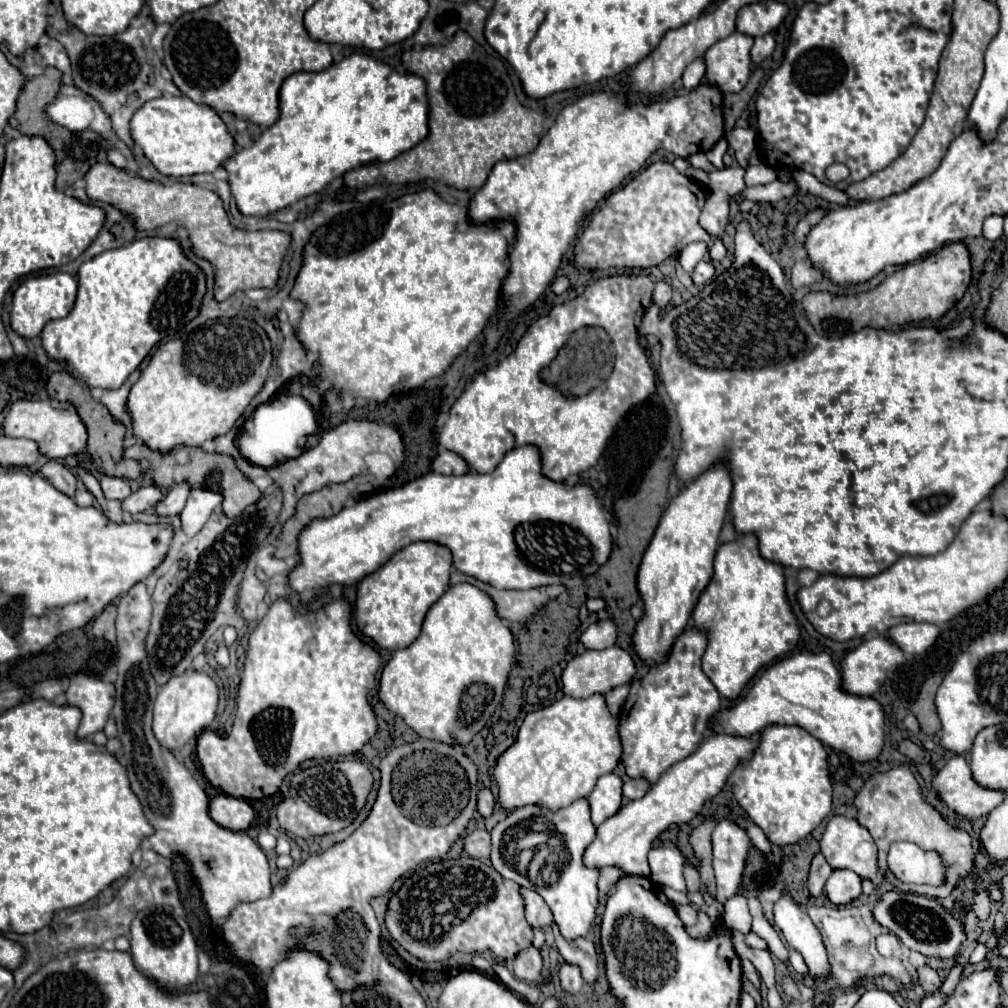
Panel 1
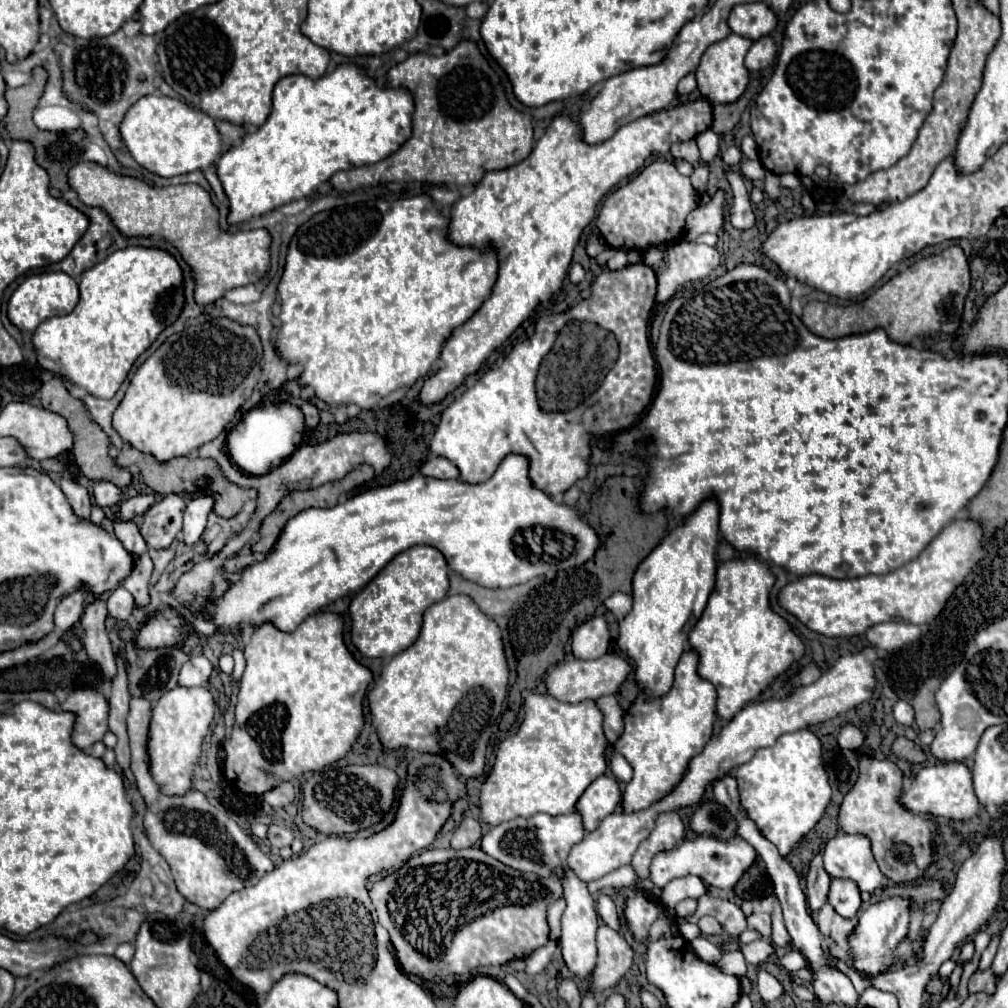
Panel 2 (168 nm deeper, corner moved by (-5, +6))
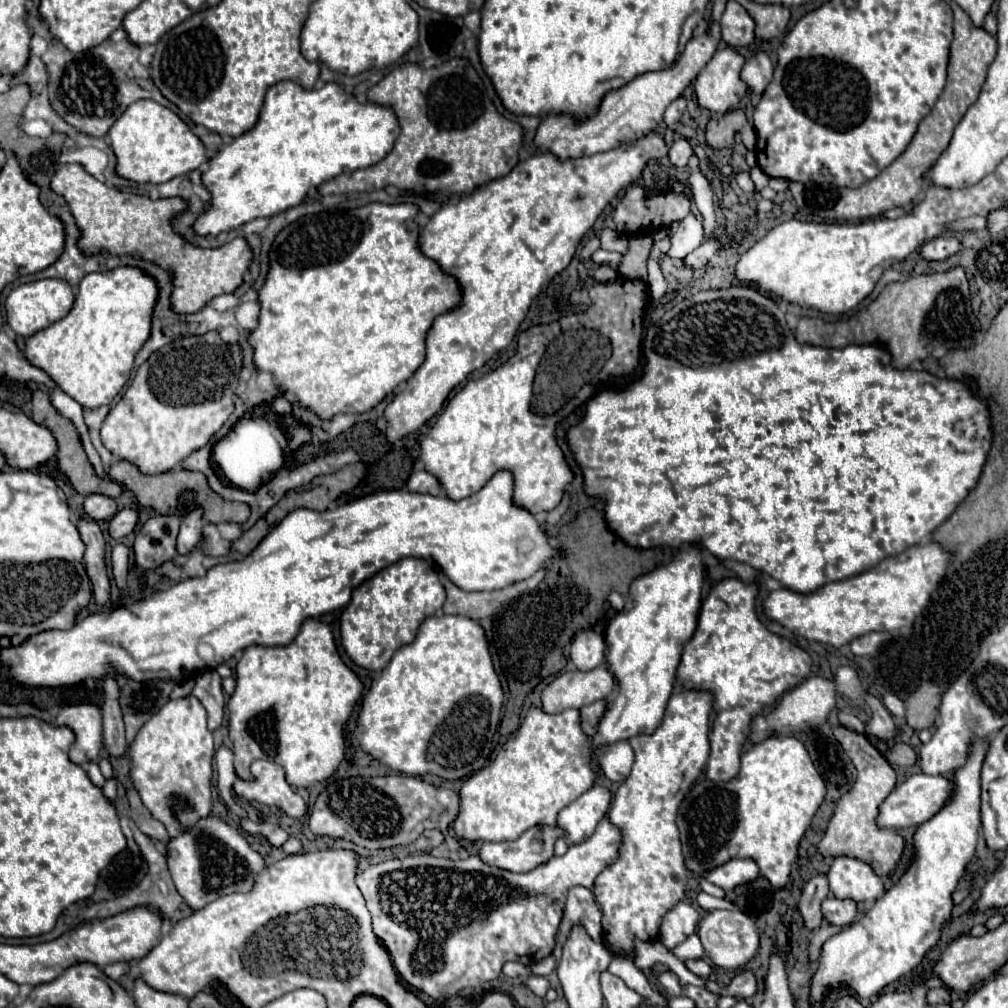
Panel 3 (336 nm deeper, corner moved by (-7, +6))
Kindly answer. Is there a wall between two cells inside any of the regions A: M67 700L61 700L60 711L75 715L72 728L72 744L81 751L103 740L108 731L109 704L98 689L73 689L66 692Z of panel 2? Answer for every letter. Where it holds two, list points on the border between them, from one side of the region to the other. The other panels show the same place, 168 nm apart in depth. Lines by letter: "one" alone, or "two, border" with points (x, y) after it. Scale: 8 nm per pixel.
A: one

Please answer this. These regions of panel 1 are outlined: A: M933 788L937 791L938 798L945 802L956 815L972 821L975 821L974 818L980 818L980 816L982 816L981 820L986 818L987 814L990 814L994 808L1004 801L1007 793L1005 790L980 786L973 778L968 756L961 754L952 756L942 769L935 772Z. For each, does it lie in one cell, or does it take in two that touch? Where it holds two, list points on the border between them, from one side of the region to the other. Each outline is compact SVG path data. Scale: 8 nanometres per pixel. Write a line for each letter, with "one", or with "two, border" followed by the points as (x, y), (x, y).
A: one

